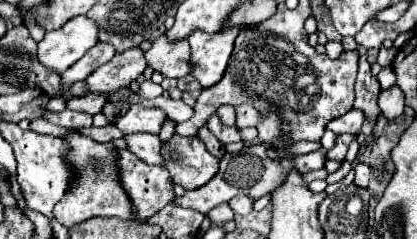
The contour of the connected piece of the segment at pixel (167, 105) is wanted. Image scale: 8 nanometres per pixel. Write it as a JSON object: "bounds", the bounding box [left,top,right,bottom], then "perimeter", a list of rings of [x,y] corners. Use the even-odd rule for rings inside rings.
{"bounds":[130,93,194,123],"perimeter":[[[132,93],[130,97],[130,103],[138,103],[142,107],[158,107],[162,109],[174,123],[182,123],[182,121],[188,121],[192,115],[194,115],[194,109],[190,105],[186,105],[184,101],[174,101],[170,97],[156,97],[156,99],[144,99],[144,97],[138,97],[136,93]]]}

